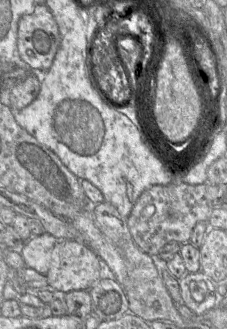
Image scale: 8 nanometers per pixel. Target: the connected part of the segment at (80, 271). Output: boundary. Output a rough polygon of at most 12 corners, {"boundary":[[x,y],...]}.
{"boundary":[[58,240],[48,285],[62,293],[88,290],[104,275],[96,252]]}

